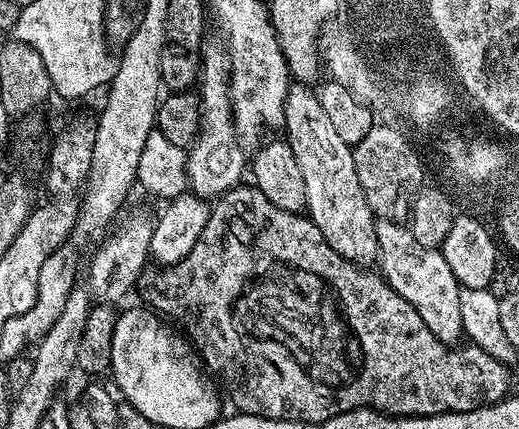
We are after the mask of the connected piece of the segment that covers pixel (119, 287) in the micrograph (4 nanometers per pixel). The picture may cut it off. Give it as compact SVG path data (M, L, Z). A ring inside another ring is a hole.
M139 211L129 216L115 231L114 231L97 247L99 248L94 255L89 267L89 283L87 290L90 298L100 306L118 306L127 295L127 293L136 285L140 279L146 263L149 263L150 249L152 241L152 229L154 220L152 216L147 216Z

